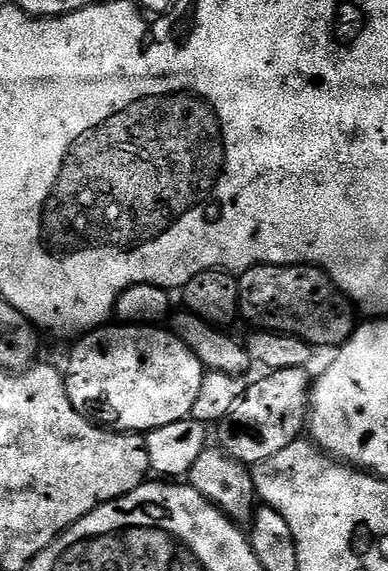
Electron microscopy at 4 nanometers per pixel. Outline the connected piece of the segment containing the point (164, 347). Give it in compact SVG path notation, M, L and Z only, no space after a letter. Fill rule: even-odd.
M122 325L119 328L118 335L122 339L102 339L99 343L82 343L71 353L70 364L64 367L68 401L72 401L75 409L85 419L89 419L91 423L99 424L107 429L113 429L119 433L149 433L160 429L164 425L172 425L181 419L189 419L192 413L192 405L196 405L196 396L200 394L200 381L204 374L202 362L198 360L196 353L192 353L192 349L188 349L188 345L184 345L184 341L179 339L173 330L170 329L158 331L162 329L154 325Z

